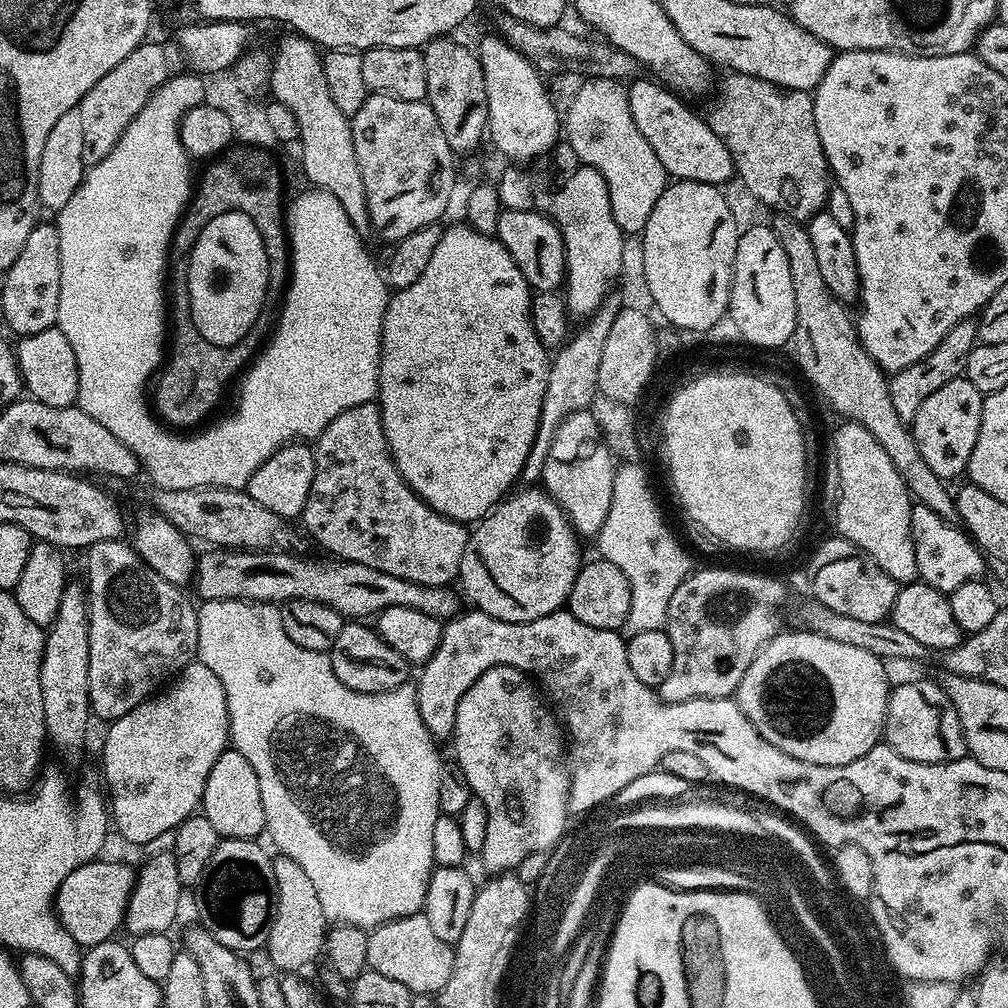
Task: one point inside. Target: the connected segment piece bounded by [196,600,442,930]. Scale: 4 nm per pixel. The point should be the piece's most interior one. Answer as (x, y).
(349, 780)

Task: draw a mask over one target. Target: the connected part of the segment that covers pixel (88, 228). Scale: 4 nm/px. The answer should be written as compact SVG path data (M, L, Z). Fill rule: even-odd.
M177 74L172 76L167 82L161 86L157 92L152 93L152 97L146 102L146 106L142 106L142 110L138 110L138 114L130 122L130 126L126 126L126 130L118 138L118 142L114 146L114 150L110 150L110 154L106 154L106 158L102 158L102 162L98 162L94 167L89 168L84 181L78 186L78 190L74 190L74 195L70 197L70 202L66 202L66 206L62 206L58 210L58 215L60 216L54 220L54 225L58 234L58 246L60 247L60 260L61 260L61 293L58 294L58 312L55 327L58 327L62 330L62 334L66 334L66 342L70 342L70 346L74 350L74 358L78 362L78 394L76 395L76 404L79 408L86 414L90 414L90 418L94 418L94 422L102 422L102 426L106 426L106 430L110 430L110 434L114 434L114 438L118 438L118 442L122 442L125 446L131 450L131 452L136 455L139 467L144 468L148 471L148 476L153 485L157 488L165 488L166 490L190 490L191 488L238 488L243 489L247 485L248 480L254 474L254 470L258 470L258 466L262 466L262 462L266 462L266 458L270 458L270 454L280 451L285 444L289 442L308 442L313 438L322 435L326 430L326 426L330 422L334 422L334 418L338 418L338 414L342 414L342 410L350 410L350 406L362 406L363 404L373 403L377 399L378 389L380 387L380 339L382 338L382 318L386 314L386 306L388 305L388 297L390 295L389 285L386 283L385 273L382 271L381 265L380 268L378 265L372 261L372 256L368 253L368 248L364 245L365 237L361 233L356 231L356 227L350 222L350 218L346 214L346 210L342 210L342 202L338 202L338 198L334 198L334 194L329 192L321 192L319 190L308 190L312 192L304 192L301 196L291 197L290 203L286 208L286 227L288 230L288 238L290 241L290 283L287 285L286 293L288 292L288 297L284 300L284 309L280 312L280 325L276 328L276 333L271 333L270 339L263 345L262 351L251 361L250 367L243 373L242 379L239 381L240 384L240 397L236 400L236 409L233 410L229 416L224 416L221 418L217 424L212 424L209 426L205 432L200 432L197 436L175 436L172 431L169 430L157 417L154 415L153 409L150 407L149 401L148 404L144 401L144 387L149 384L153 379L154 373L161 367L162 364L162 352L160 356L160 339L163 336L166 336L160 327L163 324L166 324L166 284L164 288L164 263L170 260L170 245L173 239L173 233L176 230L177 224L180 222L181 215L185 211L186 205L189 203L190 194L188 191L193 191L194 188L194 176L192 180L192 168L188 163L190 163L190 157L188 151L182 146L180 141L180 119L187 114L191 108L197 108L200 104L204 103L203 98L203 75L200 74Z

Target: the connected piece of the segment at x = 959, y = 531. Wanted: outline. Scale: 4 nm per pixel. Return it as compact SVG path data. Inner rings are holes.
M913 503L910 514L910 538L914 542L914 558L916 559L916 575L923 583L934 590L951 594L962 586L962 582L979 580L985 574L986 557L977 548L972 537L963 527L946 522L930 510L930 506Z

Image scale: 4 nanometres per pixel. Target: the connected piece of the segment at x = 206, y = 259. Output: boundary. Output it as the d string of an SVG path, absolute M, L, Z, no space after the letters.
M240 212L218 214L198 234L187 257L186 295L190 302L194 326L219 348L237 344L261 319L264 299L270 293L268 259L264 235L254 222Z

